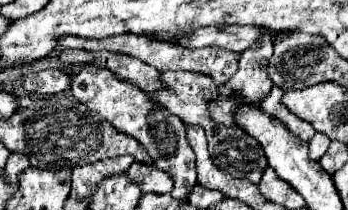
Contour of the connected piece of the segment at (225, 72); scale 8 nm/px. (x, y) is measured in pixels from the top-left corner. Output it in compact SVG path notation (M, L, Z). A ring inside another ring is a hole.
M123 33L117 37L105 37L105 41L81 41L81 37L65 37L61 45L51 53L51 57L57 57L63 49L87 49L87 51L115 51L115 53L127 53L131 57L137 57L149 65L153 65L157 71L195 71L209 75L217 85L223 85L237 73L237 63L239 63L239 53L233 51L221 51L221 49L189 49L181 47L171 41L161 41L161 39L149 39L145 35L133 35L133 33Z

